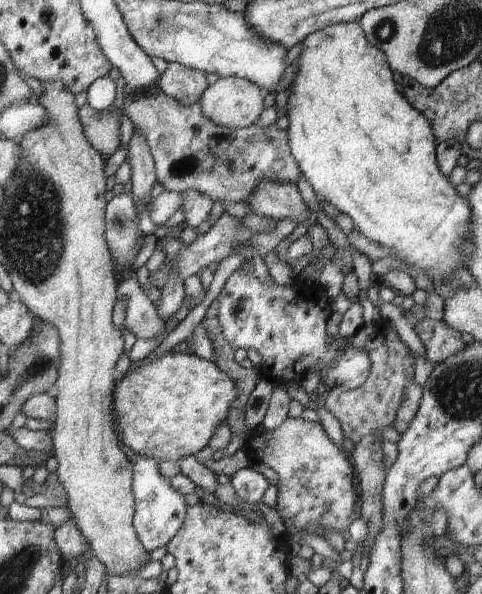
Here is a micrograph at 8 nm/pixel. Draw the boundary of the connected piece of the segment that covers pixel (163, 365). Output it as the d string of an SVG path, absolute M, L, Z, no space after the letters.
M165 353L160 357L156 357L150 362L142 363L136 370L134 368L128 369L126 374L121 378L119 382L115 382L112 389L113 396L113 420L117 430L122 434L122 442L126 448L130 448L136 455L142 455L151 459L154 459L157 463L160 461L174 461L180 460L183 456L190 456L196 454L204 446L208 444L210 437L213 435L213 430L221 423L227 420L227 414L229 411L229 404L236 398L236 387L231 376L228 376L225 372L222 372L216 366L214 361L207 361L203 358L199 358L198 355L192 353Z

